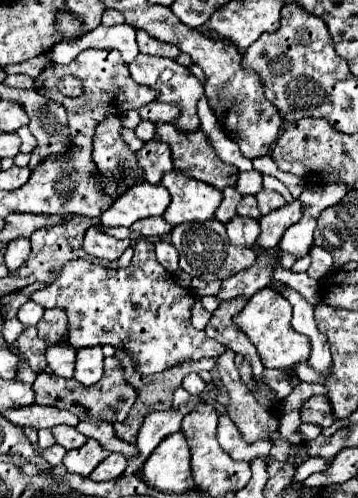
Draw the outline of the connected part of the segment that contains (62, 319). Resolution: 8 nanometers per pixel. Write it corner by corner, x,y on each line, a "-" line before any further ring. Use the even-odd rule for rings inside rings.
47,309
45,317
37,323
39,337
47,345
59,345
69,343
69,325
67,325
67,313
65,309

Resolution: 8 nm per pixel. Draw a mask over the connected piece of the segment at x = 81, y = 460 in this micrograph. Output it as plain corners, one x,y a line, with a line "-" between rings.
87,439
87,443
83,447
67,451
63,463
71,473
79,473
83,477
89,477
89,473
109,455
111,455
111,451
103,449
95,439

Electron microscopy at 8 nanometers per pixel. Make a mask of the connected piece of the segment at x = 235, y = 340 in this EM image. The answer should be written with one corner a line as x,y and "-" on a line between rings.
235,297
233,301
223,301
213,311
213,317
209,319
205,331
211,331
211,339
219,341
221,345
225,345
231,351
241,353
245,359
249,359
251,361
251,367
253,367
253,381
257,383
257,377
261,377
261,373
263,373
265,367
261,365
261,359
257,355
255,345
233,323
233,315
237,315
245,305
247,305
247,299
243,299
243,297

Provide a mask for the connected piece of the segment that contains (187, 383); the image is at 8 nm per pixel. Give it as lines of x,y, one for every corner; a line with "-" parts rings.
189,373
189,375
183,379
183,389
189,391
191,395
199,395
199,393
203,393
205,383
203,383
203,379
201,379
197,373

